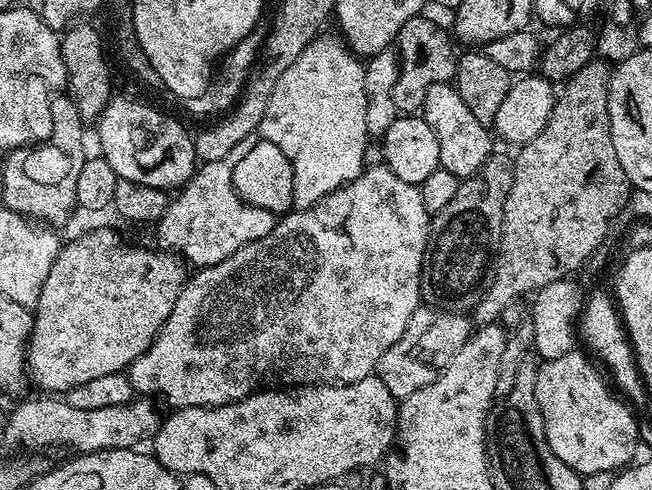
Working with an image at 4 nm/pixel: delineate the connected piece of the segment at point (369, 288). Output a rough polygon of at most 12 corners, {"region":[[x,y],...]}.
{"region":[[387,166],[193,271],[127,369],[172,410],[373,375],[430,213]]}

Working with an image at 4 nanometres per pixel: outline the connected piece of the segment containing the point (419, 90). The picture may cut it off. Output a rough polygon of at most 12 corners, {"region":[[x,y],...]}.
{"region":[[421,14],[398,37],[397,113],[419,113],[451,81],[453,41]]}

